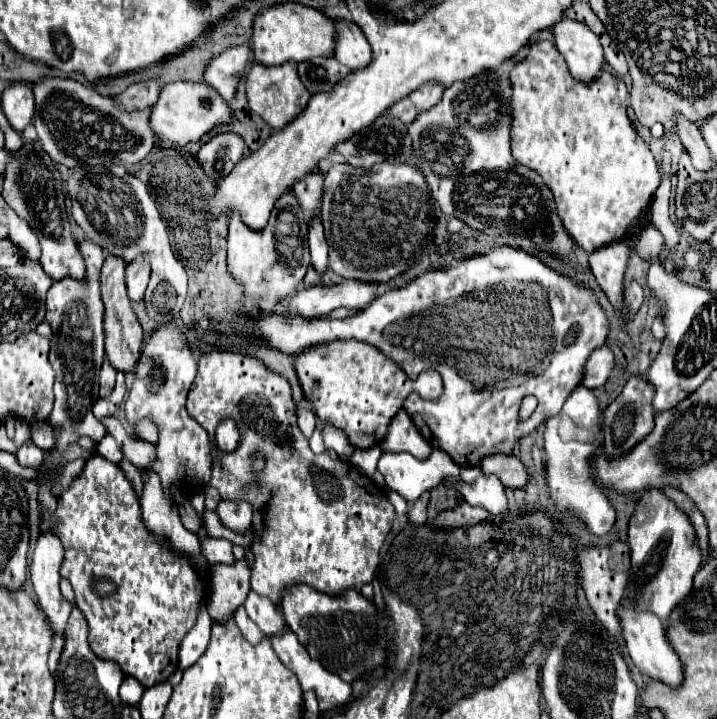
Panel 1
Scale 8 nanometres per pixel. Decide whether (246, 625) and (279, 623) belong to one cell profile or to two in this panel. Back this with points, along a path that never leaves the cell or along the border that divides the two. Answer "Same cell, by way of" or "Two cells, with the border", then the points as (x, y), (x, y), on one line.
Two cells, with the border (244, 605), (247, 614), (251, 617), (251, 620), (253, 620), (253, 622), (255, 622), (255, 624), (265, 633), (266, 637)

